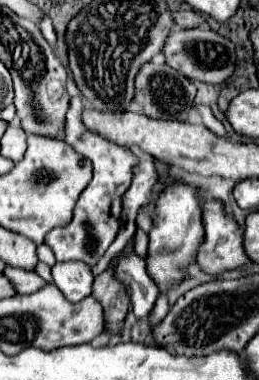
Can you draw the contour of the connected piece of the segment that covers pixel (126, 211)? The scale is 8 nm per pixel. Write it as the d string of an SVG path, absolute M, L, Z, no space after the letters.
M129 147L129 151L137 157L137 165L133 167L133 183L131 183L129 191L123 195L121 231L119 231L117 239L113 241L113 245L107 249L107 253L99 259L99 263L95 267L91 267L93 277L103 273L109 267L109 261L115 255L115 251L123 251L123 247L131 241L131 237L135 233L135 227L137 227L135 225L135 215L137 215L139 207L153 201L151 193L153 193L153 187L157 183L157 171L155 171L153 157L149 157L139 147Z

